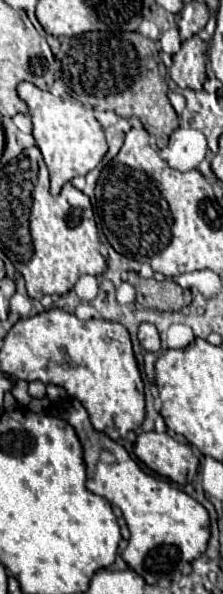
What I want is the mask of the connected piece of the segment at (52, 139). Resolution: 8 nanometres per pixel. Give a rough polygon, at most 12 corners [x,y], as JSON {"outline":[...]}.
{"outline":[[31,82],[33,138],[51,194],[91,172],[107,152],[91,106],[57,98]]}

